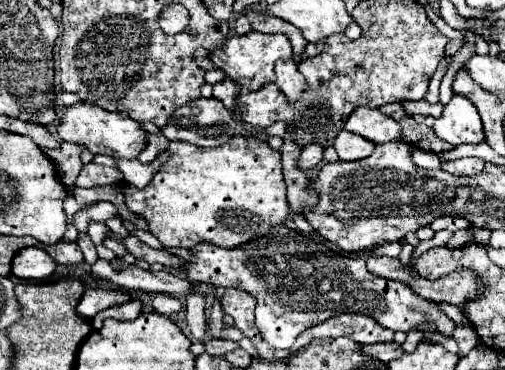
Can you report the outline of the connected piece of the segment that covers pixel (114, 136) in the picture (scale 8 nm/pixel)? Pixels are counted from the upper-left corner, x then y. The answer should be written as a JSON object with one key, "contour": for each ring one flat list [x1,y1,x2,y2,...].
{"contour":[[77,102,73,106,63,108,63,114,57,124,57,134,65,142,75,142,85,146,91,154,107,154,113,158,137,158,139,152,145,148,147,134,139,128,139,122,123,116,121,112,107,112,99,106]]}

